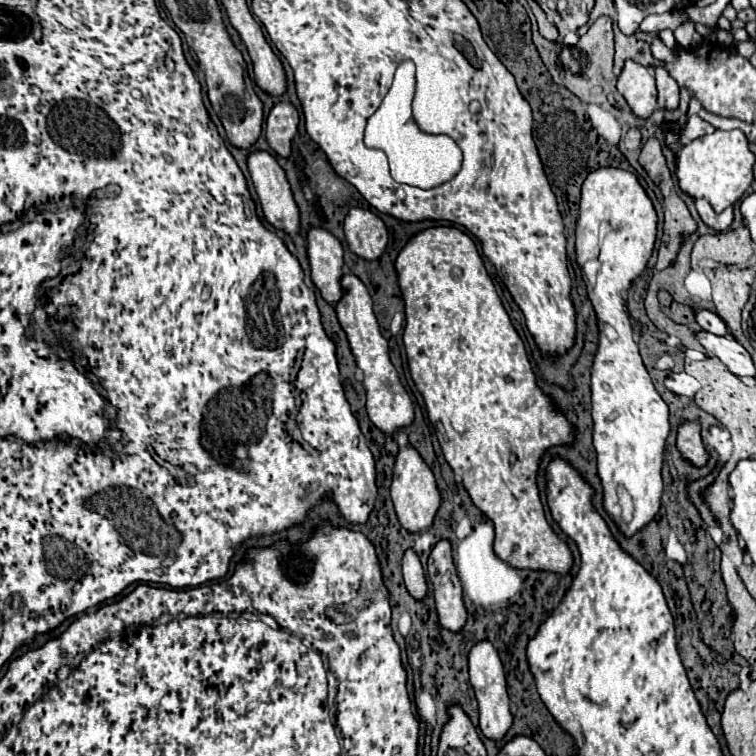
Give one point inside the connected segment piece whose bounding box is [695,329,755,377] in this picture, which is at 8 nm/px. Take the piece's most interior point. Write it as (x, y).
(727, 348)

